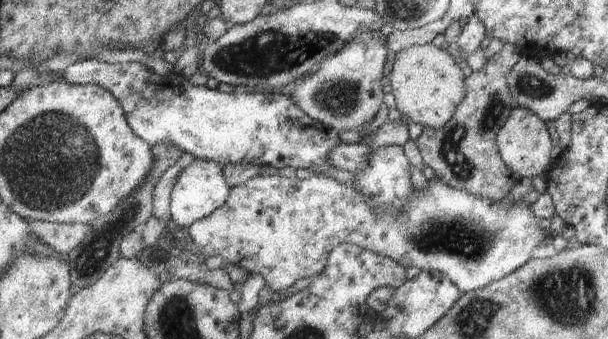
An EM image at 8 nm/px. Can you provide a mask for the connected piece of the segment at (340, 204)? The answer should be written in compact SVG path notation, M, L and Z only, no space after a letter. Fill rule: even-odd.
M313 174L308 179L303 180L298 180L295 177L288 179L278 175L257 175L251 178L251 180L248 180L245 184L233 187L229 200L227 200L221 208L215 210L215 212L208 217L195 222L189 229L195 242L202 248L206 257L212 255L220 256L223 258L224 262L227 261L231 262L233 265L238 265L242 269L246 269L246 272L249 274L261 274L261 276L265 277L268 286L277 293L281 292L281 290L291 288L297 280L305 280L305 278L309 278L309 276L317 276L317 274L321 275L326 269L330 254L343 243L353 243L354 245L363 247L365 250L370 250L372 253L395 259L395 262L401 263L405 268L416 266L421 271L438 270L446 274L464 293L468 293L471 292L471 290L482 289L484 286L490 285L492 282L501 280L507 275L518 271L532 259L531 254L533 254L533 250L535 250L537 246L545 244L551 237L546 229L539 226L539 218L534 213L531 205L527 206L522 200L513 204L505 198L492 201L487 197L475 196L467 189L456 189L439 178L431 179L430 181L427 180L427 182L428 185L424 189L415 189L414 196L410 198L410 204L405 205L402 211L396 213L393 209L372 209L372 206L368 203L368 198L364 194L361 194L355 187L352 187L350 184L341 184L341 182L325 175Z

